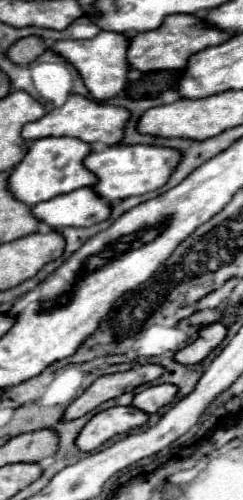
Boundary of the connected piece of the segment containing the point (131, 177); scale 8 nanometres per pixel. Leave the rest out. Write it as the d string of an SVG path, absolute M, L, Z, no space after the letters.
M116 145L106 147L98 153L90 153L84 165L96 173L98 183L94 185L96 193L110 203L122 201L132 195L144 195L148 191L160 189L168 183L172 173L182 161L182 153L172 147L154 147L154 145Z

